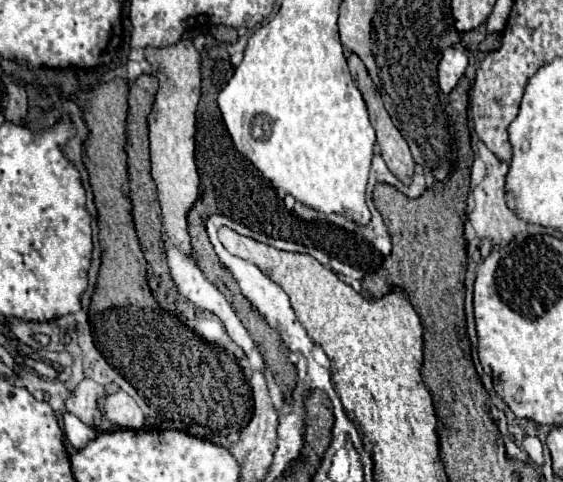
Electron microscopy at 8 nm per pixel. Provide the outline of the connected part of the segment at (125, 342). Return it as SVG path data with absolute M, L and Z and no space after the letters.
M119 77L101 83L91 89L91 105L99 107L87 107L85 113L89 135L83 143L83 163L89 171L89 183L95 197L103 253L89 303L89 323L97 347L91 337L89 341L79 341L83 351L83 373L101 385L115 383L123 387L123 391L127 391L127 385L131 383L137 393L133 389L129 389L129 393L141 407L145 407L147 417L155 413L163 419L175 419L177 411L177 419L189 421L191 433L195 435L229 435L231 431L241 431L253 415L251 387L245 381L237 359L195 335L175 315L165 313L155 303L147 285L147 263L131 217L127 155L123 149L127 93L129 85Z

